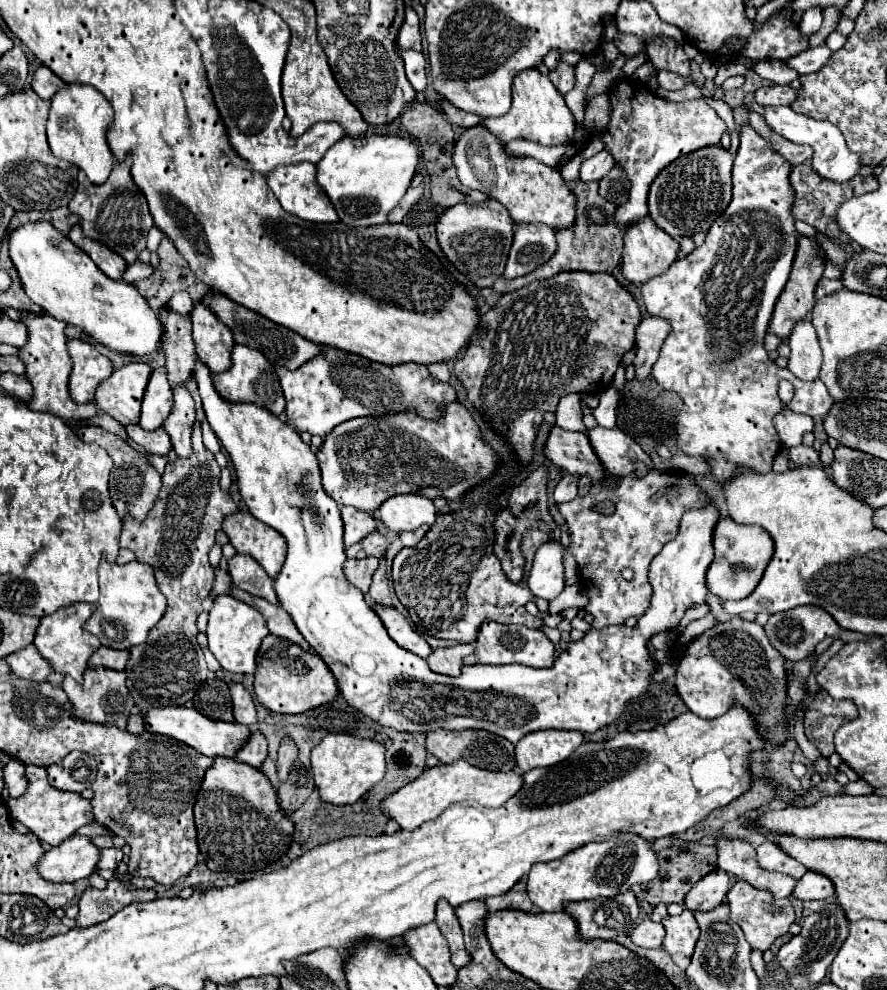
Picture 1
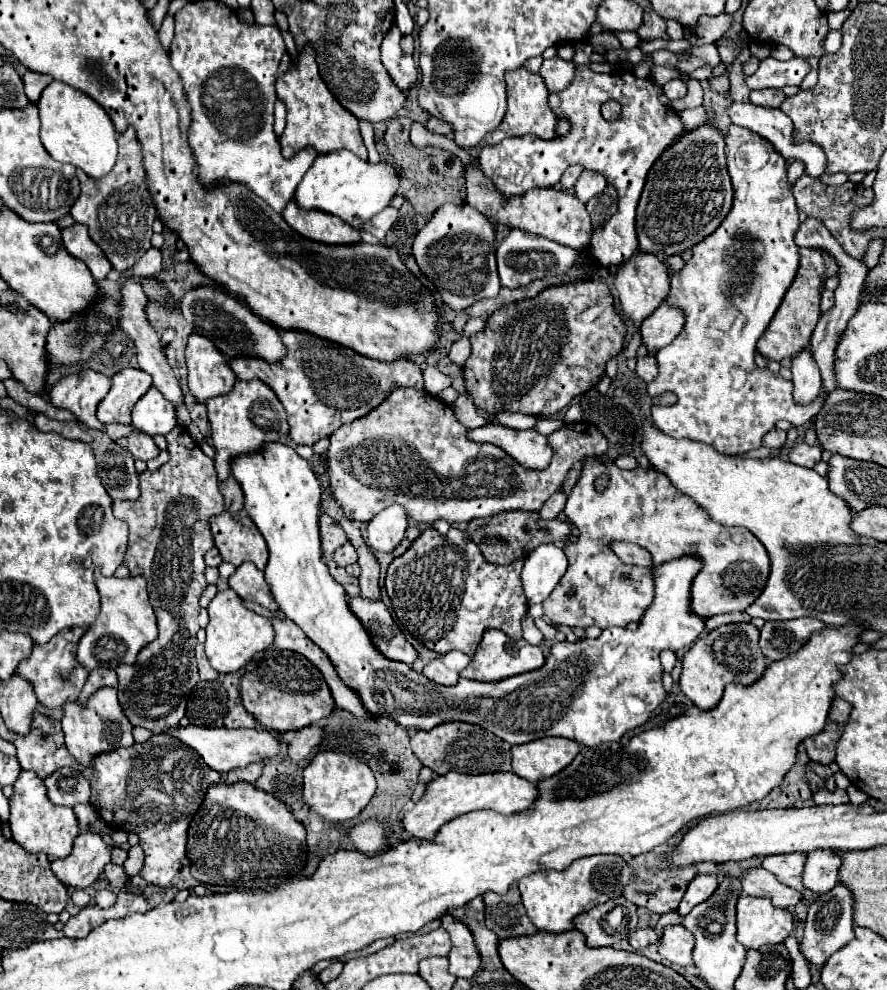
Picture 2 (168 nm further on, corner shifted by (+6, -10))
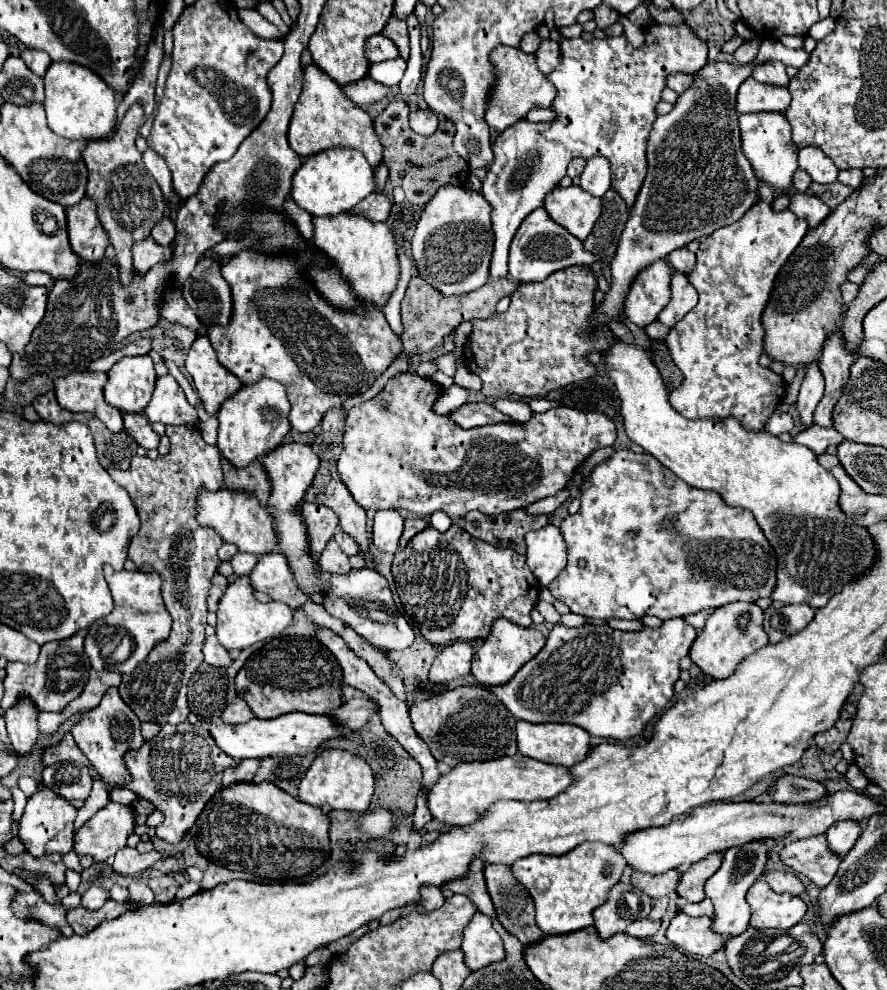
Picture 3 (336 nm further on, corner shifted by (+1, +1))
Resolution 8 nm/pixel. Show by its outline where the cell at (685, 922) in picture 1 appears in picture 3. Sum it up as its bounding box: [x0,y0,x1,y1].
[666,913,724,957]

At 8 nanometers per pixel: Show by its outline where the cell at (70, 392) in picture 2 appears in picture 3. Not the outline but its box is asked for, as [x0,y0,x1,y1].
[54,371,122,433]

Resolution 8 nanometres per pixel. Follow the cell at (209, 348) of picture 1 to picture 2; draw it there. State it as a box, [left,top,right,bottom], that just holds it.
[185,334,235,402]

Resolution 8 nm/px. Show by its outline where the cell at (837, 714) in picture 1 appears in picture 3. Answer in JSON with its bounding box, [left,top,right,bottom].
[814,683,864,753]

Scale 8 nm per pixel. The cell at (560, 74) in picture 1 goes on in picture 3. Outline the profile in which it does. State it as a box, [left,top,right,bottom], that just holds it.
[536,39,560,75]

